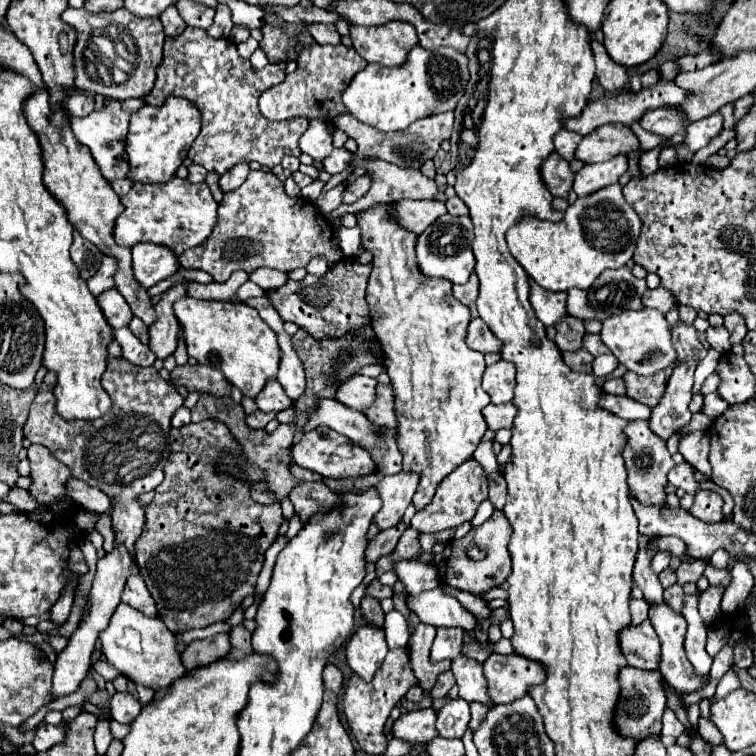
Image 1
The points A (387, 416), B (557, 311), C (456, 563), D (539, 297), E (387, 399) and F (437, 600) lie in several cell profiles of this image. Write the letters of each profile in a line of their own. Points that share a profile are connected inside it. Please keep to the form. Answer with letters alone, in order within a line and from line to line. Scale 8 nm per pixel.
A E
B D
C
F

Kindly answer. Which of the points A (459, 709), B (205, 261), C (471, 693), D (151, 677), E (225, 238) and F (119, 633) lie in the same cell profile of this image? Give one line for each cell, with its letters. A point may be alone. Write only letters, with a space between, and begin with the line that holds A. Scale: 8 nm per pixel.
A
B E
C
D F

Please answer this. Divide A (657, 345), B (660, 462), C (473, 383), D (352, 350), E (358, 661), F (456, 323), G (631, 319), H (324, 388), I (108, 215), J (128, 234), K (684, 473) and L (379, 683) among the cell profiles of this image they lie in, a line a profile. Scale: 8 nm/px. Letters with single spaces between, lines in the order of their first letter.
A G
B
C F
D H
E
I
J
K
L

